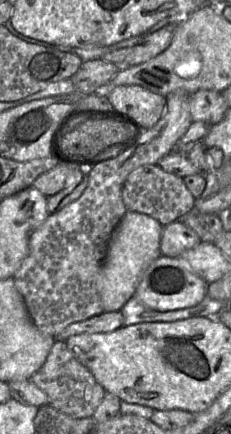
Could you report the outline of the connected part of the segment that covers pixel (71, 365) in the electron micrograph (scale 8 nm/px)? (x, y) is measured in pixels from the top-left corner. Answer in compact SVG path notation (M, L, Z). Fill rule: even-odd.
M56 340L42 367L30 377L49 398L49 405L72 418L92 417L106 394L92 373L74 355L65 341Z

